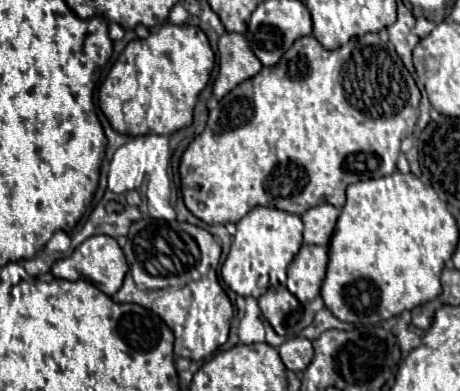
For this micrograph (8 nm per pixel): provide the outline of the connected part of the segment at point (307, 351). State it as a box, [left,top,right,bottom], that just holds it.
[278,337,314,373]

